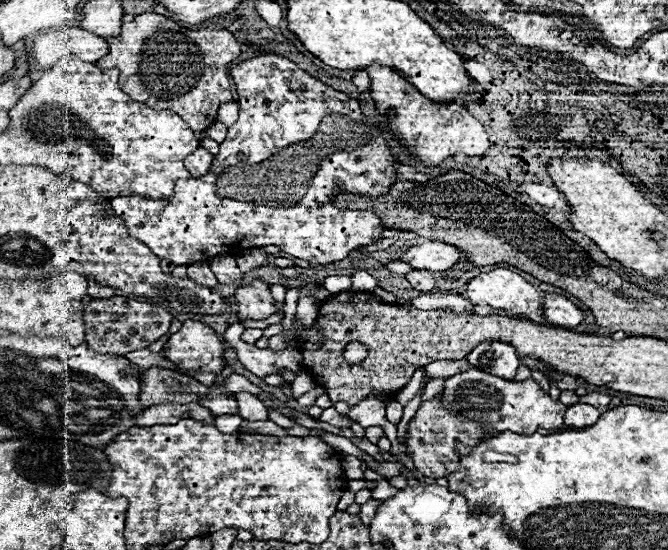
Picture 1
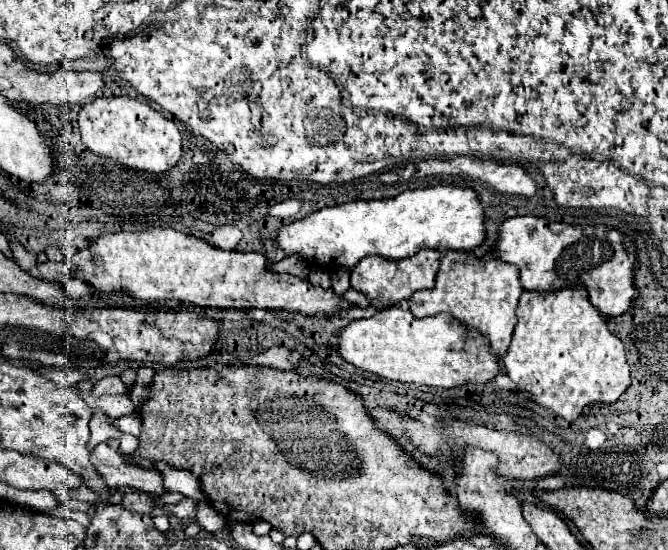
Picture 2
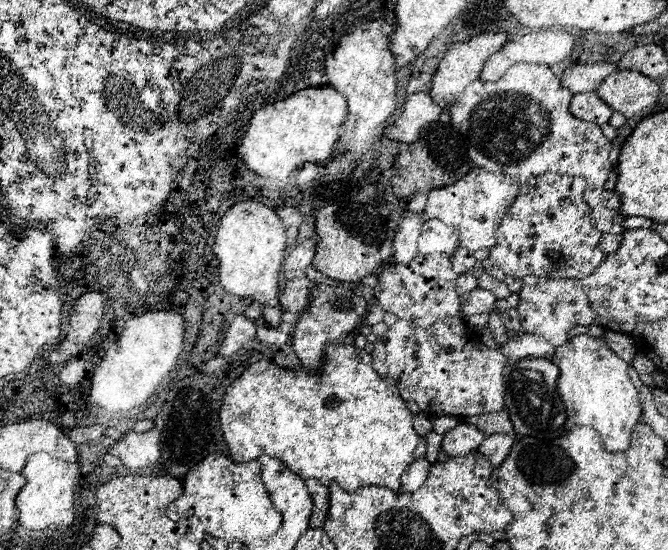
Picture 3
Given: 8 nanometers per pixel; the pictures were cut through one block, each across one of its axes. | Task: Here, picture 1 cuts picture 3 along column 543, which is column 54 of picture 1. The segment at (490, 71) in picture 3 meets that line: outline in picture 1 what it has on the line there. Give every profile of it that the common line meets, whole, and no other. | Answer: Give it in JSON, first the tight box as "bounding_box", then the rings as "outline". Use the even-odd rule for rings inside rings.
{"bounding_box":[32,26,108,70],"outline":[[[64,26],[40,34],[32,46],[34,64],[38,64],[42,70],[52,68],[52,64],[64,56],[72,56],[84,62],[98,62],[106,54],[108,44],[104,38],[76,26]]]}

